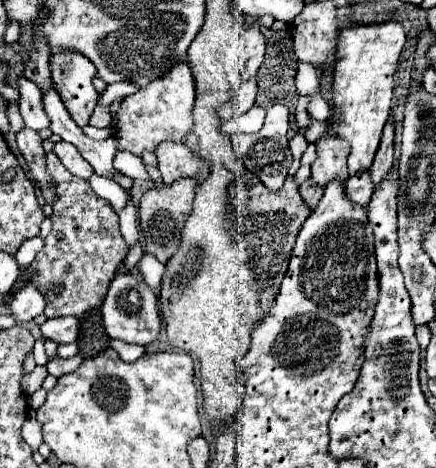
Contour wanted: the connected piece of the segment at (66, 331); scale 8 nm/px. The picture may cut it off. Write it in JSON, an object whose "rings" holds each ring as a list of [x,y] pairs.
{"rings":[[[75,316],[51,318],[45,324],[41,324],[41,334],[43,338],[53,340],[57,344],[71,344],[77,340],[77,318]]]}

